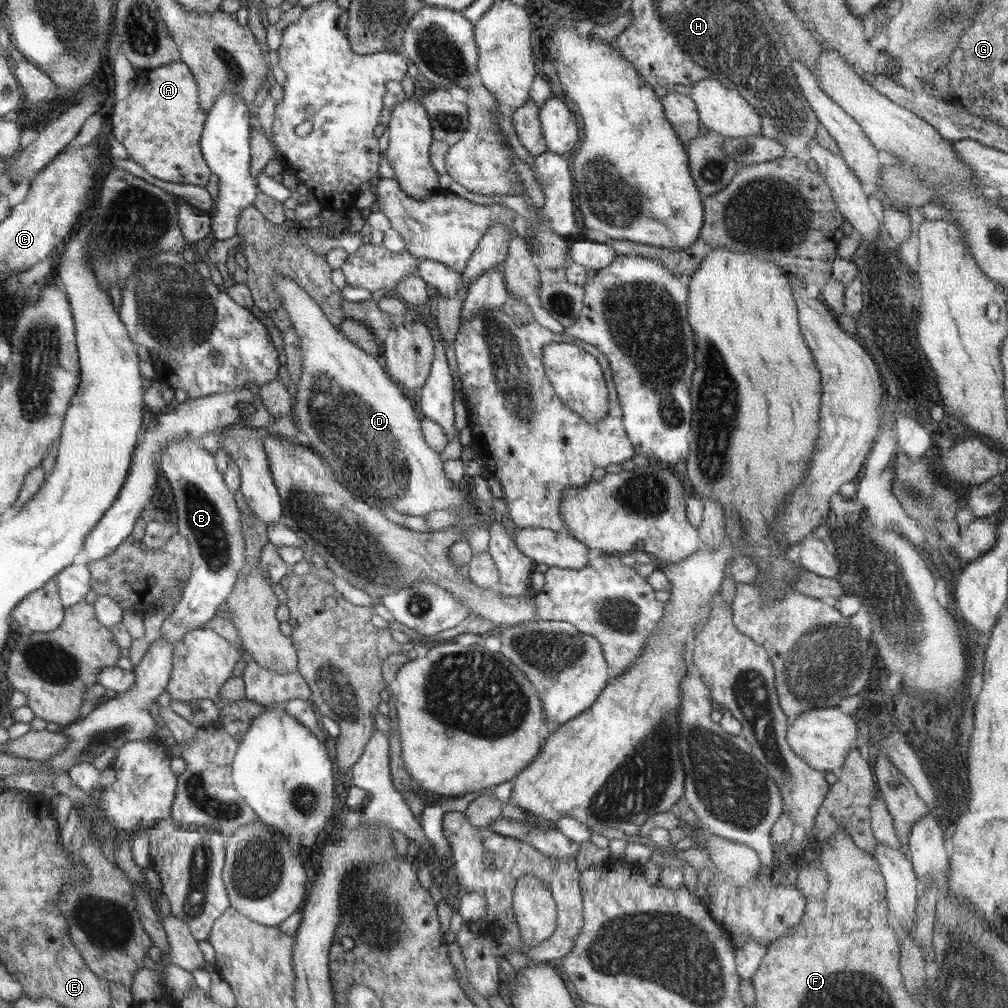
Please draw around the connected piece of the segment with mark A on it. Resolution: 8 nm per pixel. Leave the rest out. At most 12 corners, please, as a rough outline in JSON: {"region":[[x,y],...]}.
{"region":[[185,63],[137,73],[112,135],[152,176],[206,186]]}

